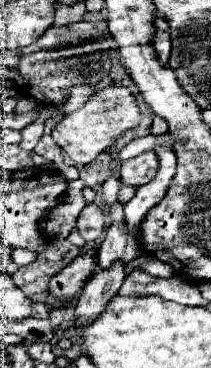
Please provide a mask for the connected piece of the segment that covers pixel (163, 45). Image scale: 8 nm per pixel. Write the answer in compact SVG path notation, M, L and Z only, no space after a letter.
M157 32L155 34L155 42L153 42L159 60L165 64L169 60L169 52L171 52L171 42L169 42L169 34L167 32Z

